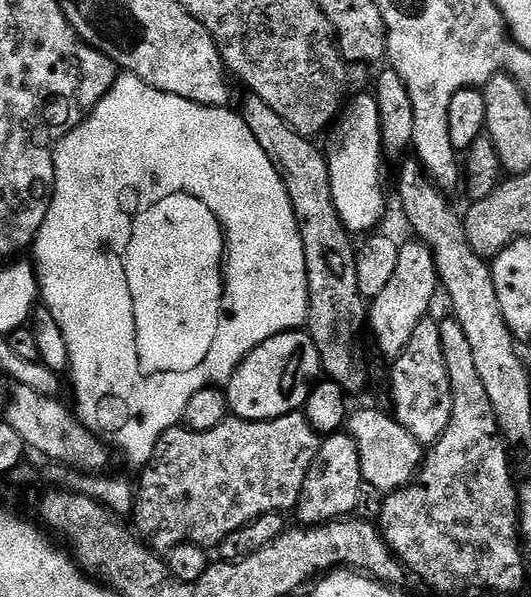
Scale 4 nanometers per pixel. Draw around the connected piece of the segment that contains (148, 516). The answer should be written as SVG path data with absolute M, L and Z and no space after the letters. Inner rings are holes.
M305 412L289 413L271 421L242 421L231 416L212 431L196 431L175 427L164 431L152 451L150 461L141 466L142 478L136 481L132 506L133 528L151 549L169 551L190 541L203 547L217 547L225 537L240 527L269 513L285 514L300 499L308 467L316 459L319 434L308 423Z

